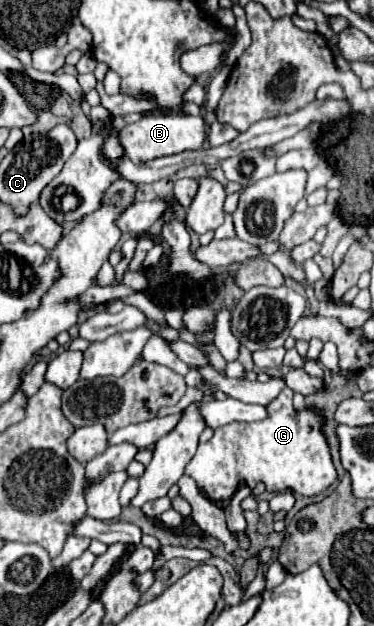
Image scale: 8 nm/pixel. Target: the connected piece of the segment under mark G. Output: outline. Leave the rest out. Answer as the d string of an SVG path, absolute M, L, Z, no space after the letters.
M284 388L266 410L268 418L260 422L232 422L216 430L208 442L198 446L198 452L186 464L184 474L194 478L210 500L230 500L242 482L250 488L264 482L268 492L290 490L302 496L316 496L336 480L330 446L322 432L324 416L312 408L296 412L292 408L292 390L288 388Z

